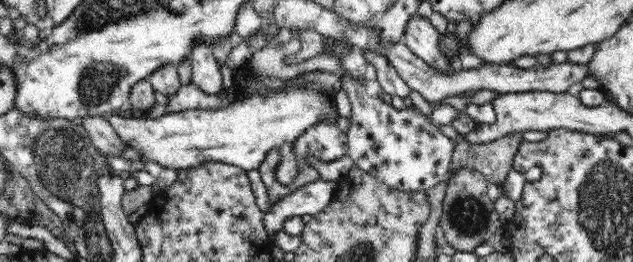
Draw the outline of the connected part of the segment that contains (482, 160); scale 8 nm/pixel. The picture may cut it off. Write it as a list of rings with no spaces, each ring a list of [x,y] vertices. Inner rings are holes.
[[[517,133],[486,144],[471,144],[458,135],[451,157],[452,170],[468,166],[483,174],[489,184],[499,185],[513,168],[513,156],[523,142]]]

